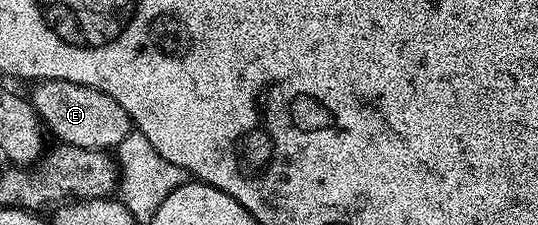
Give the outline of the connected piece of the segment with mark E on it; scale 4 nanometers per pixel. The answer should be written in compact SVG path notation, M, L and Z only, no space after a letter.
M58 79L44 80L34 87L37 88L31 94L33 110L47 128L48 134L50 131L57 138L54 140L79 145L83 149L108 152L116 149L123 137L134 130L133 122L123 105L119 105L119 101L115 101L107 93Z

